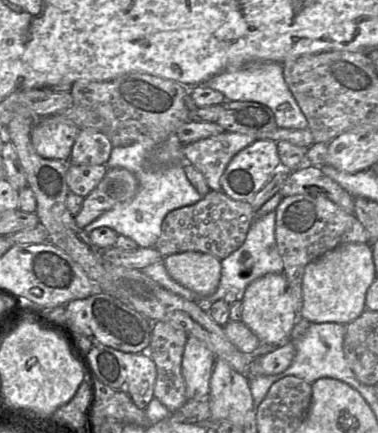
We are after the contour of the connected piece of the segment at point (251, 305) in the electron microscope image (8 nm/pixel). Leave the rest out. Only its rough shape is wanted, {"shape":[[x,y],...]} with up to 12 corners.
{"shape":[[283,273],[242,293],[242,322],[261,343],[286,344],[299,317]]}

